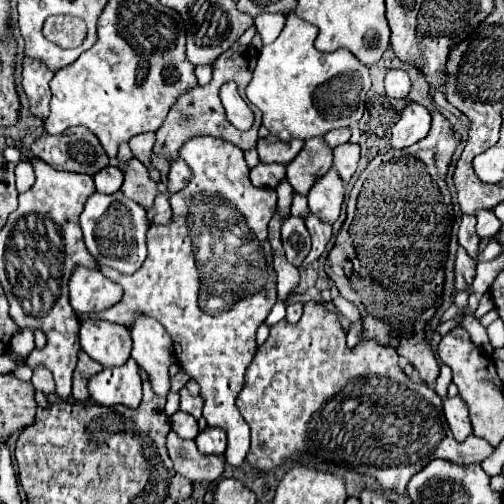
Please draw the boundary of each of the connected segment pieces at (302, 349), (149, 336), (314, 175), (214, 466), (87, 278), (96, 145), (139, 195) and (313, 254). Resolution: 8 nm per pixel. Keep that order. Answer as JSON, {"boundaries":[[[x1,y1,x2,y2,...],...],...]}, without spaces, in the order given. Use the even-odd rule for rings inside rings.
{"boundaries":[[[308,302,304,306,304,314,298,324,282,320,270,328,268,340,258,346,254,362,246,370,244,388,236,398,236,406,252,432,246,462,262,472,272,472,286,460,286,456,308,452,312,448,314,456,332,458,334,464,370,474,384,490,404,494,408,480,434,458,446,458,468,466,480,464,494,452,488,442,474,434,466,442,456,442,444,418,440,396,424,382,414,384,400,370,396,350,378,346,370,340,358,344,354,350,348,350,346,334,338,316,328,312,324,304,316,302]],[[138,316,132,326,132,358,140,368,146,370,154,394,166,396,170,392,168,368,176,362,172,352,172,338,166,334,164,326,148,316]],[[312,138,304,142,300,154,286,166,286,180,292,184,296,194,306,196,310,186,332,168,332,148,326,146,324,138]],[[168,432,166,448,174,470,192,482,214,482,224,472,224,456,204,456,198,452,194,440,182,440,176,432]],[[78,266,70,278,70,304,76,314,90,314,118,304,122,286,108,280,100,270]],[[84,126,68,128,60,136,42,134,32,142,32,152,56,170,94,176,108,166,108,156,98,138]],[[116,158,110,160,112,166,118,166,124,170,124,184,122,184,122,192,132,198,134,202,138,202,144,208,152,208,154,198,158,196,158,188,156,182,152,182,148,178,148,168,140,162,140,160,132,160,130,164,120,164]],[[310,214,310,216,306,218,306,226,308,226,308,232,310,232,310,236,312,236,312,250,310,250,310,254,304,258,304,264,302,264,304,268,308,268,312,262,316,262,316,260,322,256,322,252,326,250,330,238,332,238,332,226,320,222,314,214]]]}

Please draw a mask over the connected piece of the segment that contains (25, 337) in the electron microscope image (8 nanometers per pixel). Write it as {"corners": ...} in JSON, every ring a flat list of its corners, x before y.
{"corners":[[24,328,20,334,16,334,16,338,12,338,12,342,10,342,10,350,12,350,14,354,18,354,20,358,26,358,26,356,34,350,32,330]]}

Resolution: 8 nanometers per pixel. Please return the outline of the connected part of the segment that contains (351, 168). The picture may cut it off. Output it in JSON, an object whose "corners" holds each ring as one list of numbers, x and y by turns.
{"corners":[[346,142,346,144,334,148,334,168,338,170,338,174,344,182,348,182,354,176,356,168,358,168,358,158,360,158,358,144]]}

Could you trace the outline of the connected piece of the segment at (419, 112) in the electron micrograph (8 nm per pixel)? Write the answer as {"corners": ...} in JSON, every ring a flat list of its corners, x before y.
{"corners":[[408,102,400,120,392,128,392,148,406,148,422,140,430,130,430,110,418,102]]}

